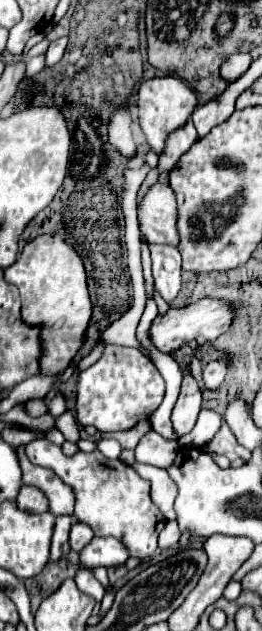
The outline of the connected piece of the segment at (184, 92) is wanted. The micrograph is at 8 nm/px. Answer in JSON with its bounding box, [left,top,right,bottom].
[137,75,197,153]

